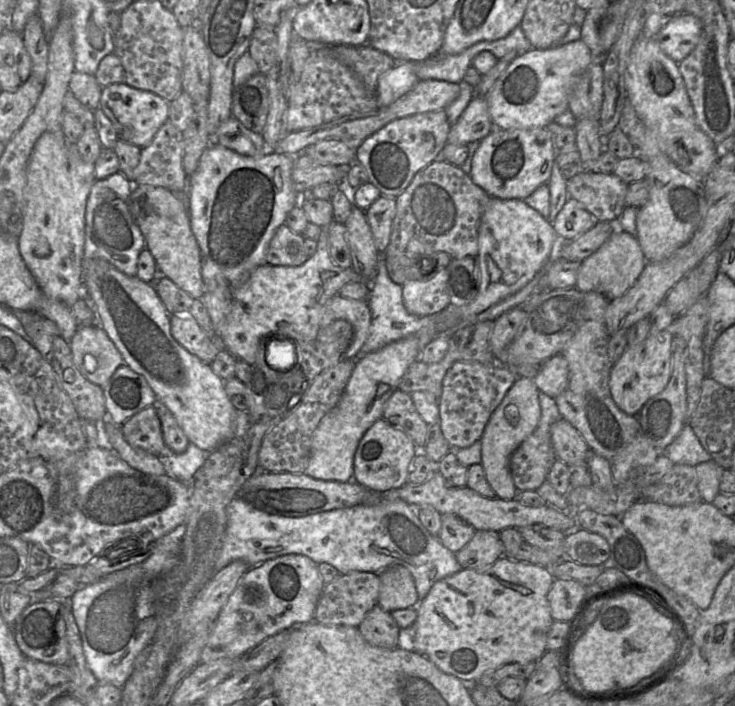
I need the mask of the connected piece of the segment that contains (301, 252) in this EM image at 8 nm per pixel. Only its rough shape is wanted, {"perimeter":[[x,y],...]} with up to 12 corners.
{"perimeter":[[281,225],[266,264],[299,266],[308,258],[304,237]]}

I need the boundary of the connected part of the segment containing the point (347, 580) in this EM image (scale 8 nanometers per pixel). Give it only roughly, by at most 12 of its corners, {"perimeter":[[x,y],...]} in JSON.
{"perimeter":[[376,573],[339,574],[314,620],[358,627],[378,605]]}

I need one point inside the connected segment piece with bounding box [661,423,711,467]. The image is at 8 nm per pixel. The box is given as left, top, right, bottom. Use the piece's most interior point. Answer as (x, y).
(686, 449)

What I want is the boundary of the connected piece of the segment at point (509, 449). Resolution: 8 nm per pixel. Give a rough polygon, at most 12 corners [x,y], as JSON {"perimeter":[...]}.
{"perimeter":[[518,377],[481,437],[500,499],[516,499],[510,457],[539,424],[539,392]]}

